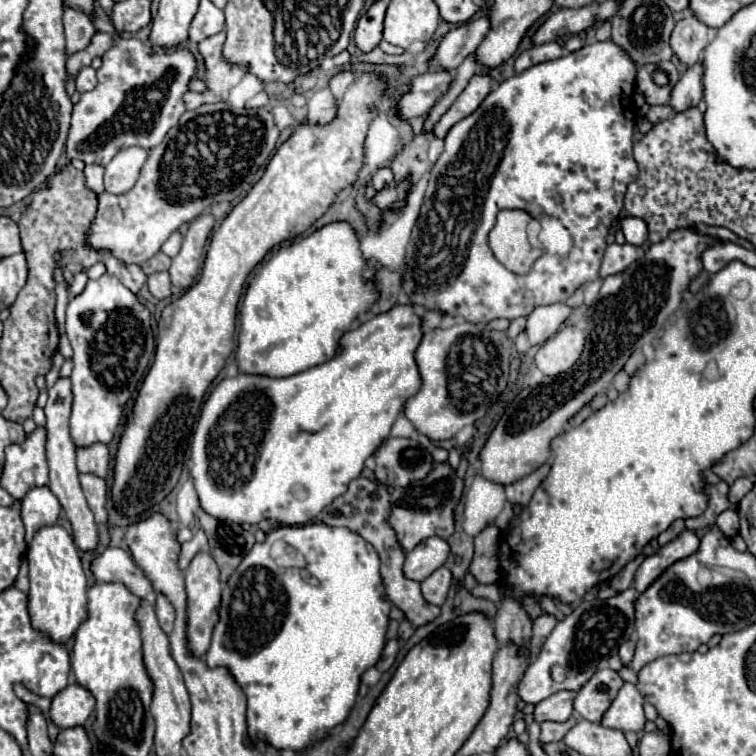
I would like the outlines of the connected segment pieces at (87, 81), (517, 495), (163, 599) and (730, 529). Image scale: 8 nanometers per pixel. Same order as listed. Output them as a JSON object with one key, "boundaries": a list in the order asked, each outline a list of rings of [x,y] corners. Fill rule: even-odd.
{"boundaries":[[[[87,66],[87,68],[81,68],[81,72],[77,74],[75,82],[77,82],[77,92],[81,92],[81,94],[83,94],[85,90],[91,90],[91,88],[95,88],[95,84],[97,84],[95,70],[93,70],[91,66]]],[[[549,464],[541,466],[537,472],[521,478],[521,480],[515,482],[515,484],[505,486],[505,492],[507,492],[509,502],[511,502],[511,504],[521,504],[521,506],[525,506],[525,504],[531,500],[535,488],[537,488],[537,486],[541,484],[541,480],[547,476],[547,472],[549,472]]],[[[157,594],[157,602],[155,602],[155,612],[159,618],[159,624],[163,628],[163,632],[171,632],[173,630],[173,622],[175,622],[175,608],[173,604],[167,600],[167,596]]],[[[725,510],[719,514],[717,518],[717,526],[721,528],[721,532],[727,536],[727,538],[735,538],[737,532],[739,532],[739,516],[735,510]]]]}

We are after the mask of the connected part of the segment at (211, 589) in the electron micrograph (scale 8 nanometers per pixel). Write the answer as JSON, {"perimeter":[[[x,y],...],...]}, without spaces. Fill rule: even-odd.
{"perimeter":[[[199,552],[189,564],[189,568],[185,570],[185,588],[187,588],[187,648],[193,656],[203,658],[211,642],[213,626],[219,618],[217,610],[219,610],[219,600],[221,600],[219,568],[207,552]]]}

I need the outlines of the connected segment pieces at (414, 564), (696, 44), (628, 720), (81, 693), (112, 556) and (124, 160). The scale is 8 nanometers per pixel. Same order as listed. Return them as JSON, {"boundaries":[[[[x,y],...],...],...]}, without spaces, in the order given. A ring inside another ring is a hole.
{"boundaries":[[[[437,536],[427,538],[407,554],[403,564],[403,574],[409,580],[421,582],[439,566],[443,566],[447,556],[449,556],[449,544],[443,538]]],[[[695,16],[679,20],[671,32],[671,48],[687,66],[699,62],[699,56],[707,42],[707,26],[701,24]]],[[[625,684],[617,698],[613,700],[611,708],[603,716],[603,726],[617,728],[617,730],[633,730],[639,732],[645,726],[645,714],[643,714],[643,696],[637,690],[635,684]]],[[[69,684],[51,700],[51,722],[57,728],[77,728],[83,726],[95,708],[95,700],[89,690],[79,684]]],[[[107,548],[97,554],[93,558],[91,570],[97,582],[121,582],[139,598],[147,598],[155,592],[151,580],[137,566],[133,556],[121,548]]],[[[139,146],[125,148],[105,166],[105,190],[111,194],[127,192],[139,178],[141,166],[147,160],[147,150]]]]}

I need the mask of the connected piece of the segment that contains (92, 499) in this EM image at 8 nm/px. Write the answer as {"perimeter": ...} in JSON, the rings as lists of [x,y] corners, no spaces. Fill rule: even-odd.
{"perimeter":[[[79,474],[81,480],[81,488],[85,492],[87,504],[95,514],[97,524],[107,520],[107,510],[105,510],[105,502],[107,502],[107,484],[103,478],[95,476],[95,474]]]}

